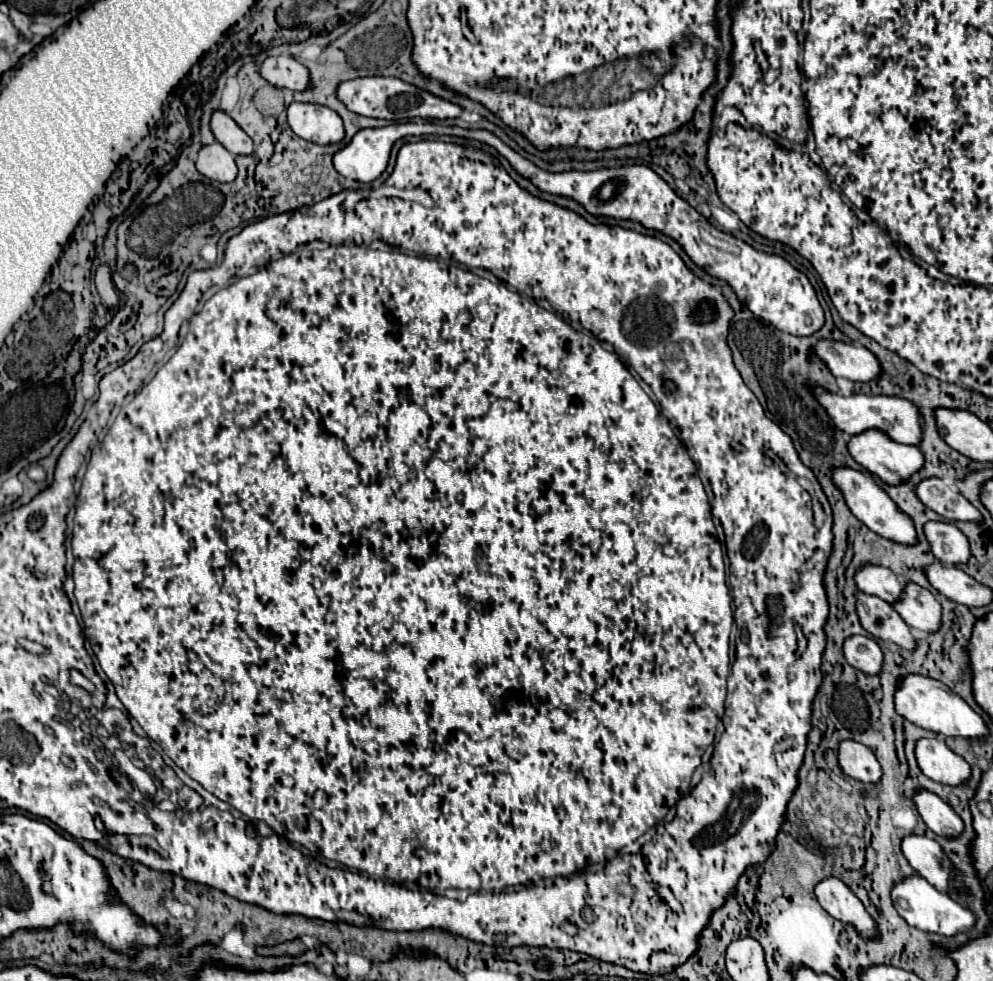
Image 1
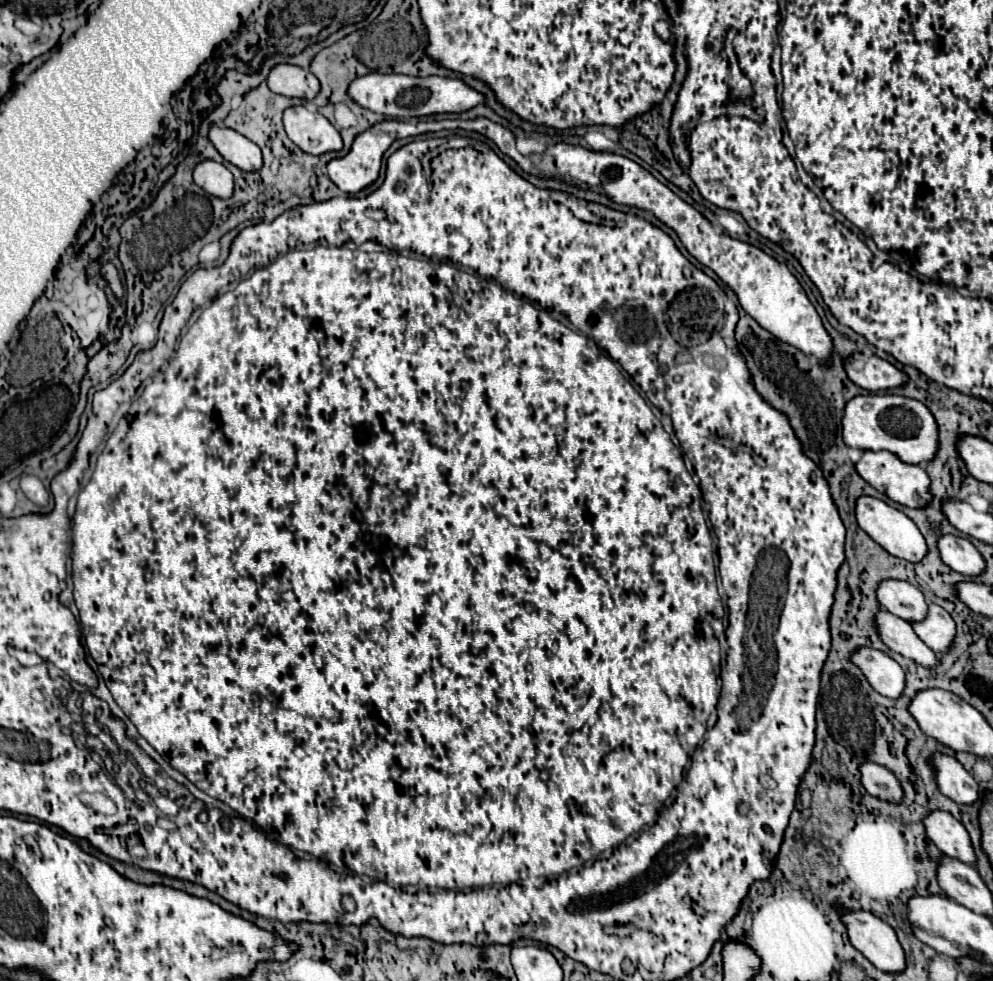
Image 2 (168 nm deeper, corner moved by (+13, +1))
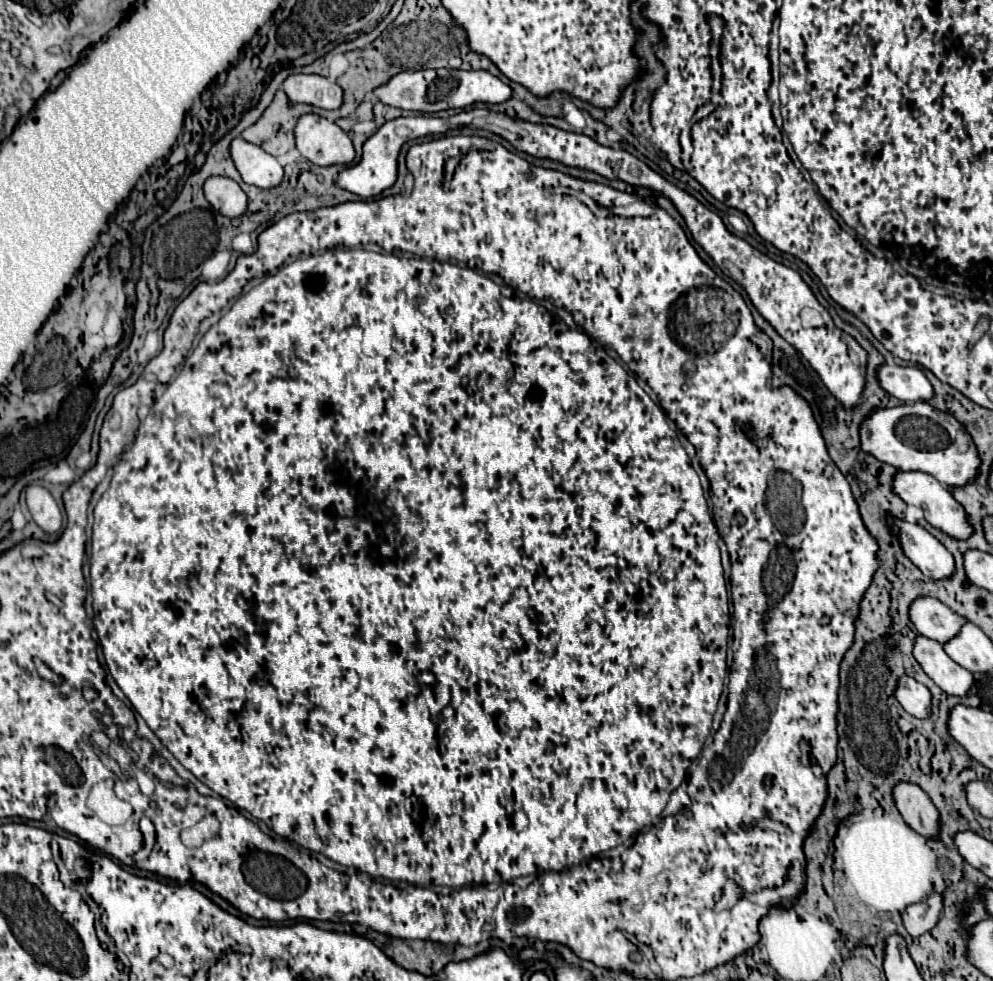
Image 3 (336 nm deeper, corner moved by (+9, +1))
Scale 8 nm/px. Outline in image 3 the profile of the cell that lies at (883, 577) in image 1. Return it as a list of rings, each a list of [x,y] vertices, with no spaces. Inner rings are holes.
[[[936,598],[914,600],[910,608],[910,620],[916,624],[916,630],[922,636],[932,638],[940,644],[956,638],[960,628],[966,624],[966,618],[962,618]]]

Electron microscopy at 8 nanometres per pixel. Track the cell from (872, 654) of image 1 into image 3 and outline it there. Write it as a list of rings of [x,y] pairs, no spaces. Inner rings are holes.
[[[904,676],[904,680],[900,680],[900,688],[896,688],[896,698],[900,700],[902,708],[914,718],[920,718],[920,720],[930,718],[932,694],[924,684],[912,680],[910,676]]]

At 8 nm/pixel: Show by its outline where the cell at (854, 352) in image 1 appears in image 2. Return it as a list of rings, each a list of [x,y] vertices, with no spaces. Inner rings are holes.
[[[860,352],[844,358],[844,370],[856,386],[872,392],[896,388],[906,380],[902,370],[898,370],[890,362],[878,356],[864,356]]]

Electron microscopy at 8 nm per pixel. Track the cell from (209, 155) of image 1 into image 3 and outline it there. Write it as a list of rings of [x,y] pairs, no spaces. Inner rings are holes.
[[[226,176],[208,178],[204,184],[204,196],[210,202],[212,210],[226,218],[238,218],[248,208],[248,196],[244,190]]]

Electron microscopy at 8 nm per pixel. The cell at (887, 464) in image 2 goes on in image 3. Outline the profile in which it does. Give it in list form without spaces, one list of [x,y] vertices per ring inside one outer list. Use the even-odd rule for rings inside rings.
[[[898,472],[896,480],[894,480],[894,492],[910,506],[916,506],[924,512],[924,518],[938,530],[942,530],[944,534],[956,538],[956,540],[968,540],[974,532],[972,524],[968,522],[968,516],[962,508],[960,502],[954,500],[952,492],[948,492],[948,488],[944,488],[936,478],[924,474],[924,472]]]

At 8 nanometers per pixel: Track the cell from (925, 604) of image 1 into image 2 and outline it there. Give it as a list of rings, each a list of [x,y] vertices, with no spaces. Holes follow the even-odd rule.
[[[928,602],[928,614],[926,614],[926,618],[918,620],[918,622],[910,622],[910,626],[914,628],[916,636],[928,648],[932,648],[936,654],[946,652],[950,648],[950,644],[952,644],[954,620],[938,604]]]

